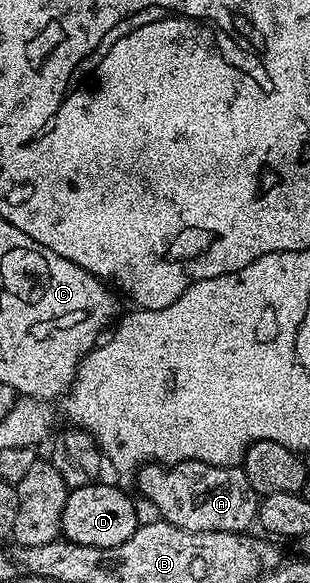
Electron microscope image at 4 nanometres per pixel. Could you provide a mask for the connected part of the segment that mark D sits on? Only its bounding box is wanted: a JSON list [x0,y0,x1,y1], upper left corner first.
[61,482,140,548]

